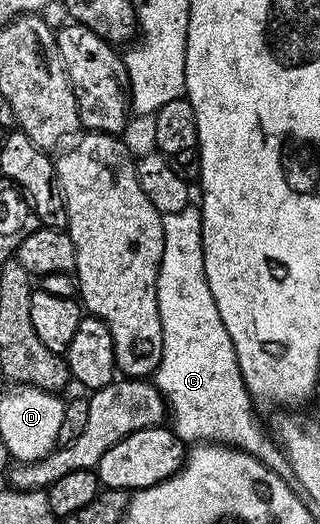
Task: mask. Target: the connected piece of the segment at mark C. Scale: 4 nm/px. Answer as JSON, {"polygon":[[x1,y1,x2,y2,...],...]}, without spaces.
{"polygon":[[189,206,185,210,177,210,177,214,163,216,163,253,155,285,157,306,161,314,161,362,153,373,153,383,169,405,171,431,191,446,225,444,228,448,241,448,250,456,257,457,269,470,286,473,287,455,269,436,267,441,267,436,251,409,253,401,241,378,241,366,237,362,229,330,225,330,225,322,221,322,221,314,217,314,217,302,213,302,213,294,205,278,203,214,198,207]]}

